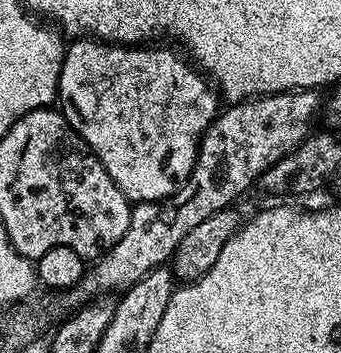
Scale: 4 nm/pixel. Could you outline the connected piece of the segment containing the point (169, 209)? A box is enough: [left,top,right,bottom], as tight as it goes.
[80,90,319,296]

